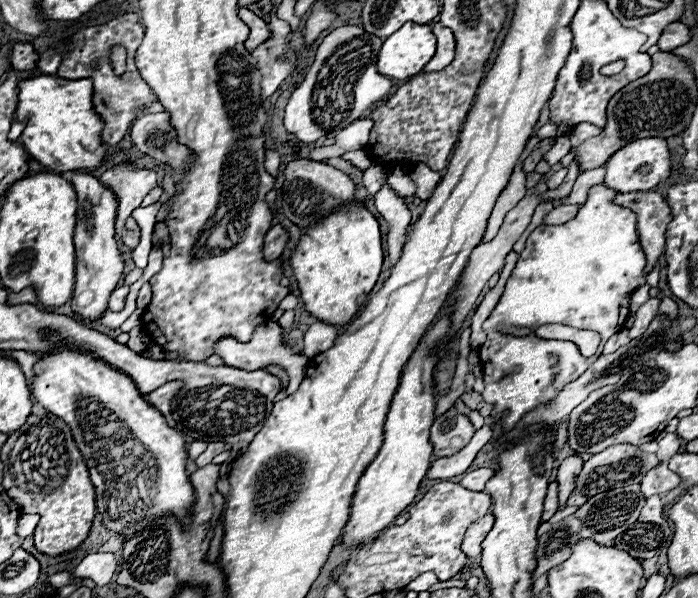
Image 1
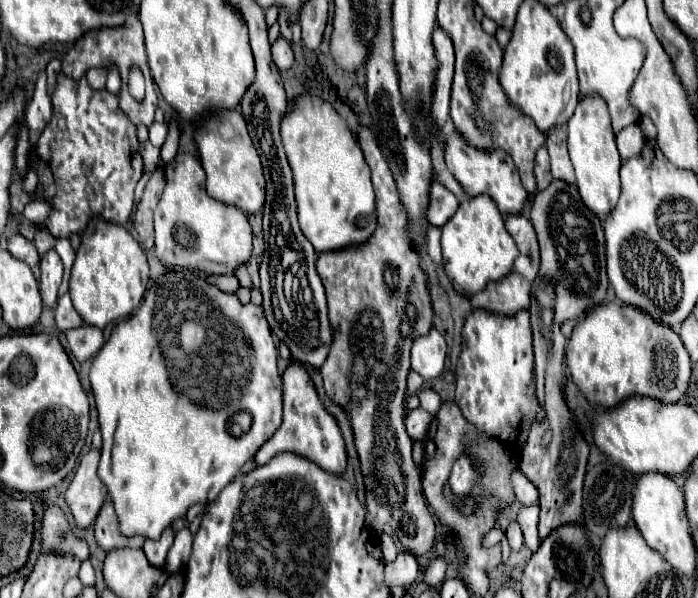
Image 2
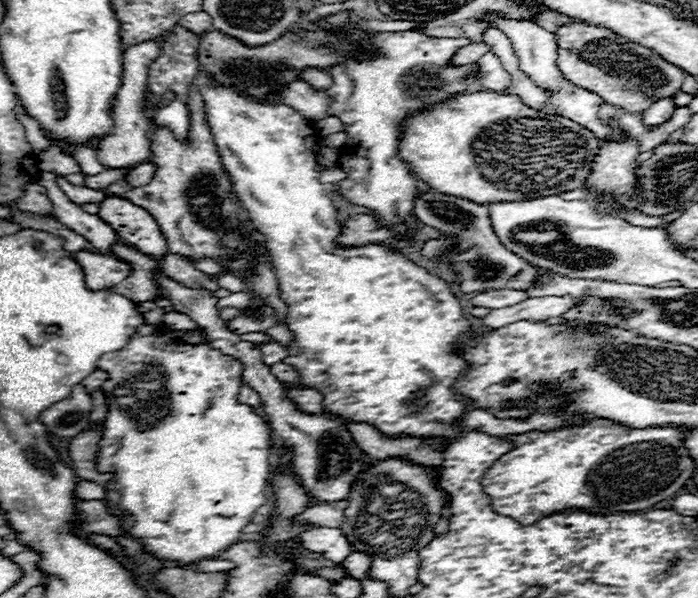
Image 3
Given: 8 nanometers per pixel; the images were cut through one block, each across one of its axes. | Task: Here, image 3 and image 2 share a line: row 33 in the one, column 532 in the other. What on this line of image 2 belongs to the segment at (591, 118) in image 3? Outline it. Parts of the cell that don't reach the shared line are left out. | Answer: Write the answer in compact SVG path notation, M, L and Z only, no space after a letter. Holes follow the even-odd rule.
M530 504L530 506L522 506L518 512L518 522L522 526L524 532L524 544L530 550L536 550L540 544L538 538L538 504Z

